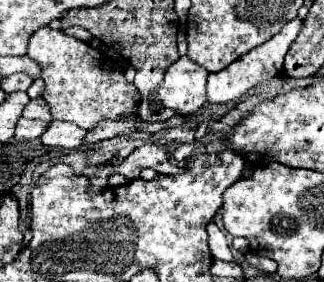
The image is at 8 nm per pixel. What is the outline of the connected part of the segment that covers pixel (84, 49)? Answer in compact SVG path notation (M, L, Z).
M49 26L39 28L29 40L29 58L41 66L41 80L45 82L43 98L51 108L53 120L67 120L85 130L93 130L101 120L119 120L137 114L141 94L135 84L125 80L119 62L109 58L103 50L91 48L87 42L67 36L63 30Z

